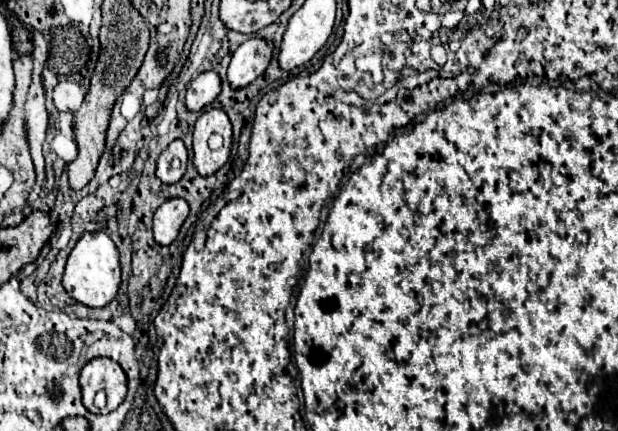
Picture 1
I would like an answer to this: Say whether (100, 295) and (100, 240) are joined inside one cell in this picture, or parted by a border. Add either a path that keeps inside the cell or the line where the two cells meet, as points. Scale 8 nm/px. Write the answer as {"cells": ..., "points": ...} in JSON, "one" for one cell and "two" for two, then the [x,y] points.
{"cells":"one","points":[[95,268]]}

